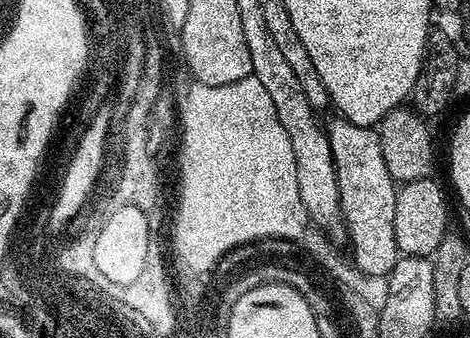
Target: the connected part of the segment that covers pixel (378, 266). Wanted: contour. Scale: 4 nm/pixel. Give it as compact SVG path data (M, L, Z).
M341 115L335 118L331 125L325 126L325 131L334 156L343 219L353 230L358 261L361 261L362 268L389 276L394 269L392 263L399 253L396 247L396 227L392 227L398 194L396 183L392 175L388 175L377 132L373 128L347 121Z

